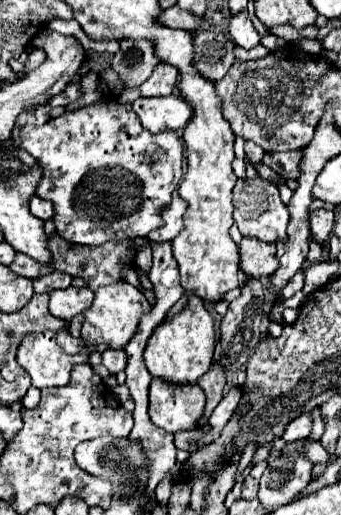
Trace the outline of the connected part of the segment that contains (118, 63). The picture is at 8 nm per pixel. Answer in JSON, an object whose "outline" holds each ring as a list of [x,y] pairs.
{"outline":[[[121,41],[119,45],[121,49],[115,53],[111,67],[127,89],[139,87],[153,73],[159,59],[149,41]]]}

